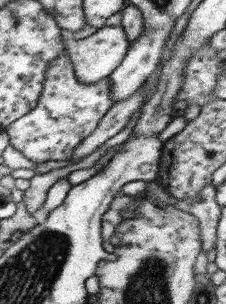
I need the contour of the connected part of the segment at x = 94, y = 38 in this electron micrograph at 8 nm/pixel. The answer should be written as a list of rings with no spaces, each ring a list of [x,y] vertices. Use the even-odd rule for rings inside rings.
[[[104,26],[82,40],[63,40],[73,69],[82,83],[102,80],[120,64],[129,47],[120,26]]]

